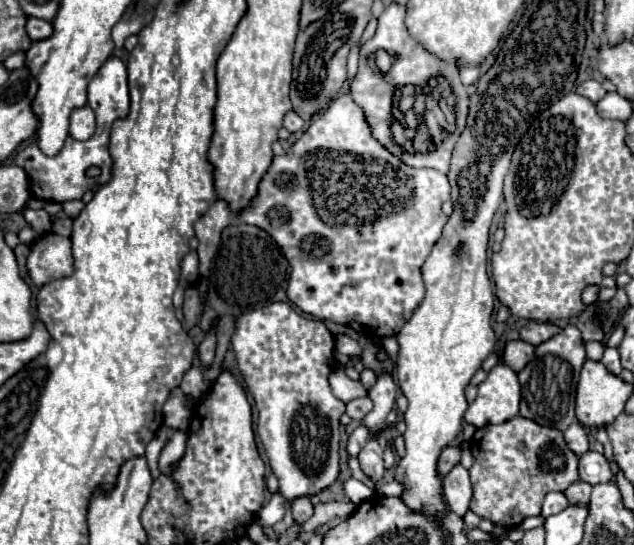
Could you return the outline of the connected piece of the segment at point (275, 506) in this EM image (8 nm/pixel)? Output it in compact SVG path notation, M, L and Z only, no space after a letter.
M276 493L276 495L270 499L270 503L268 503L264 509L258 511L256 523L258 523L262 529L274 527L274 525L276 525L278 521L282 521L282 517L286 515L284 511L286 511L286 503L284 503L284 499L280 497L280 493Z

